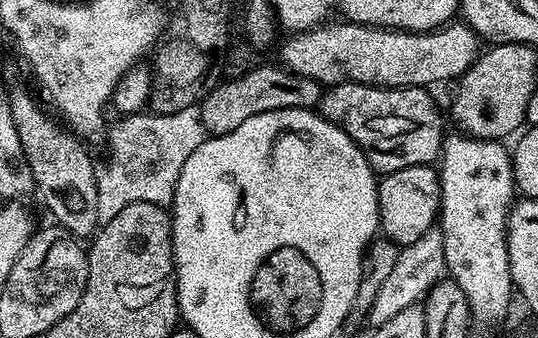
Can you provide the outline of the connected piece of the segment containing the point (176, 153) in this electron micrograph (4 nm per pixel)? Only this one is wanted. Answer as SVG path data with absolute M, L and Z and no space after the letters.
M199 106L165 115L128 115L115 121L117 123L113 127L111 124L106 131L108 160L104 167L102 163L96 176L98 220L101 224L114 221L126 205L134 205L138 201L171 204L182 165L186 165L190 153L194 153L194 149L198 149L206 138Z

